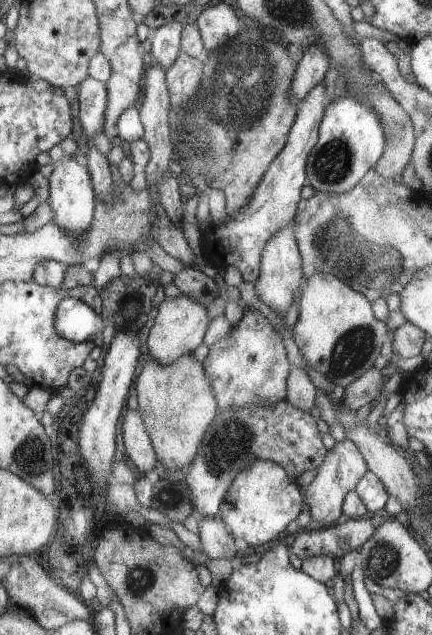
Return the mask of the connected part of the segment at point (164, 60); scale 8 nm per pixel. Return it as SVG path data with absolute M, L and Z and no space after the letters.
M169 22L151 34L153 62L161 64L165 72L179 56L182 30L183 24Z

